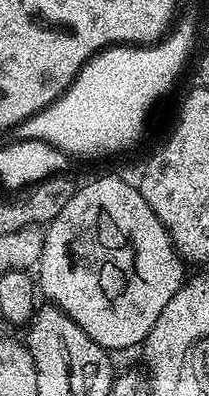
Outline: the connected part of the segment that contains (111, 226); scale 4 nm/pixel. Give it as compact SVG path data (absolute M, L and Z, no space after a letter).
M100 177L89 185L81 184L66 208L44 229L38 289L105 351L128 349L148 338L158 315L162 315L162 307L183 290L184 268L186 262L173 247L172 236L158 215L150 211L150 203L146 203L139 188L120 177Z

